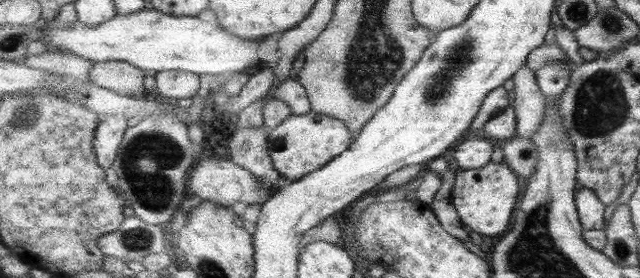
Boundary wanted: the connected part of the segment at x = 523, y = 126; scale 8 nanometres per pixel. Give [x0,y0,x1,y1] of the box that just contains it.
[514,65,548,140]

